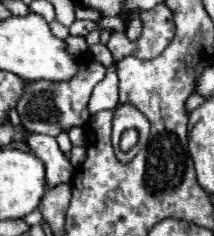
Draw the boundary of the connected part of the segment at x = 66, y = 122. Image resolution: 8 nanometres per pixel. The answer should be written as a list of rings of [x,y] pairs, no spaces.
[[[77,61],[77,73],[69,81],[33,81],[27,83],[23,89],[23,95],[17,101],[17,113],[23,123],[23,127],[31,133],[43,133],[43,135],[59,135],[67,133],[73,127],[85,127],[89,121],[87,103],[91,97],[93,87],[105,77],[105,67],[97,61]]]

